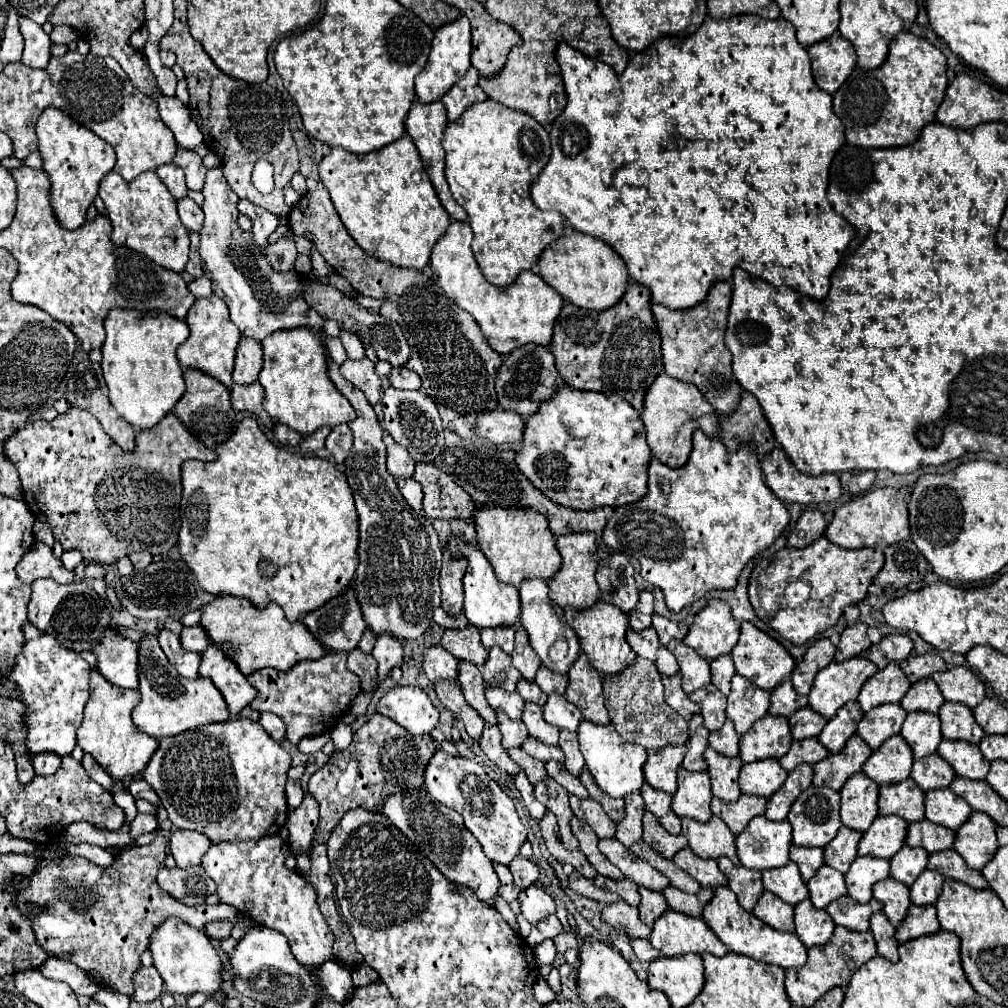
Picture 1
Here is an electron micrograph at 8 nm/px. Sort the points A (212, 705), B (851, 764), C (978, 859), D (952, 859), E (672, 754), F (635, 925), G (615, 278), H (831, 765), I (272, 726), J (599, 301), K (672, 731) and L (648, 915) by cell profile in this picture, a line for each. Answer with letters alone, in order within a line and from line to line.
A
B H
C
D
E
F
G J
I
K
L

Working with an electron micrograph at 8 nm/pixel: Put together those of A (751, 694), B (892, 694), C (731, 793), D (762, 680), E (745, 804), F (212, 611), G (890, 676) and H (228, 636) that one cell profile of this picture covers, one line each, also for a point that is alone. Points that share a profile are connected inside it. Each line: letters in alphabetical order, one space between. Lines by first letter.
A
B G
C
D
E
F H

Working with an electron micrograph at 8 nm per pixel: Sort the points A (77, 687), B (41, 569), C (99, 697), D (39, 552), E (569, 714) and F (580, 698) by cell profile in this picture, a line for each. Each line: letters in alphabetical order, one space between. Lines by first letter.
A
B D
C
E
F

